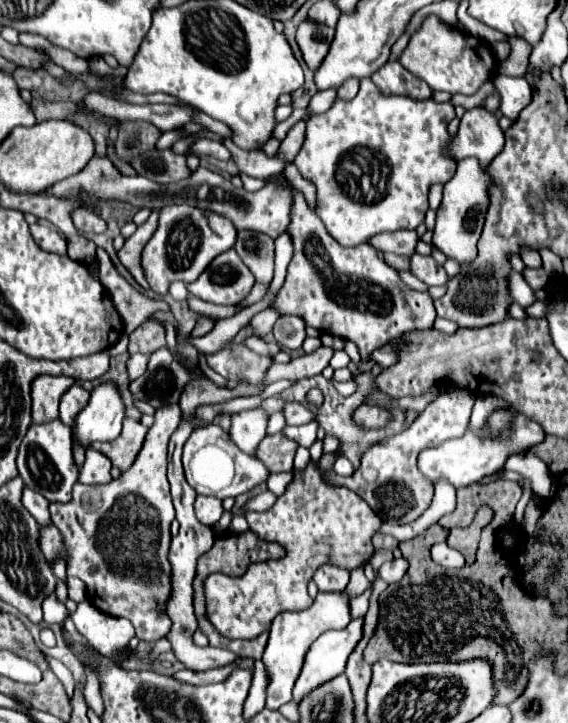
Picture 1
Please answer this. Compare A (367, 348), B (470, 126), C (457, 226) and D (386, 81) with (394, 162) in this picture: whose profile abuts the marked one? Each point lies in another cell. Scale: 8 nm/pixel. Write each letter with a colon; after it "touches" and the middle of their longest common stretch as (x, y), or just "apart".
A: touches (333, 236)
B: touches (445, 154)
C: touches (453, 174)
D: touches (396, 94)

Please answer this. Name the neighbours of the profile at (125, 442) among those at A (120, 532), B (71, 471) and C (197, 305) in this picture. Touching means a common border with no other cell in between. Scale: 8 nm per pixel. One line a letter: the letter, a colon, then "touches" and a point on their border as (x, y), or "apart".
A: touches (137, 452)
B: apart
C: apart

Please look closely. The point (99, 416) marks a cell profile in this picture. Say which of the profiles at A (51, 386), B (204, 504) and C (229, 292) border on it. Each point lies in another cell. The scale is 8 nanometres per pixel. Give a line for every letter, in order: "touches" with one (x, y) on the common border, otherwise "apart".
A: apart
B: apart
C: apart

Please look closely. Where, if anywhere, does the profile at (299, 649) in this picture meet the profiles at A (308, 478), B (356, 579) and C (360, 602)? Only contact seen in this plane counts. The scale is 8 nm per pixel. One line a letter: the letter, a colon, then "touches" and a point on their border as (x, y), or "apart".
A: touches (290, 610)
B: touches (347, 593)
C: touches (349, 609)

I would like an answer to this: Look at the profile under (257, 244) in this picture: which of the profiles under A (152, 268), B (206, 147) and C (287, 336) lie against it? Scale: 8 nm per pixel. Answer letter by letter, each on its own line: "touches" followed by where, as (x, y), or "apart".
A: touches (235, 239)
B: apart
C: apart

